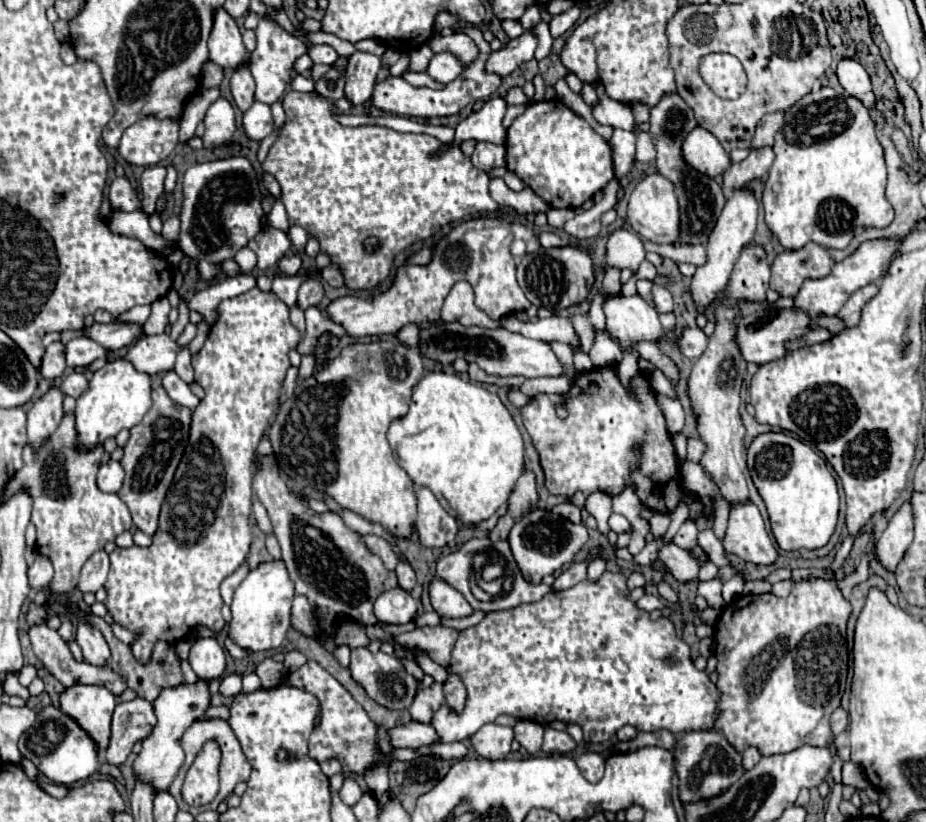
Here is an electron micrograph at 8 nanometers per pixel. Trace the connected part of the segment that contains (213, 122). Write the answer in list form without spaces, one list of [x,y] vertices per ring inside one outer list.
[[[219,98],[207,110],[203,124],[205,124],[205,134],[201,138],[203,148],[217,148],[217,146],[225,144],[235,132],[233,106],[225,98]]]

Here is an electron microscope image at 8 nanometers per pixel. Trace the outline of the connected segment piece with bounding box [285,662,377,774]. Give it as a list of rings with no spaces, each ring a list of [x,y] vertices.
[[[305,662],[299,672],[291,672],[285,678],[287,684],[295,684],[297,688],[307,690],[309,694],[321,700],[323,720],[315,730],[315,742],[309,742],[309,756],[317,762],[337,758],[343,764],[343,770],[349,774],[363,774],[377,760],[377,740],[375,740],[375,724],[369,720],[367,712],[353,700],[353,696],[317,662]]]

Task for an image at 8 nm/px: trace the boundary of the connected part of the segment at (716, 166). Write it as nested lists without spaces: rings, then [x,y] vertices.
[[[699,126],[687,134],[687,140],[683,142],[683,156],[687,156],[687,162],[695,170],[711,178],[723,174],[731,166],[731,158],[723,150],[721,142],[709,130]]]

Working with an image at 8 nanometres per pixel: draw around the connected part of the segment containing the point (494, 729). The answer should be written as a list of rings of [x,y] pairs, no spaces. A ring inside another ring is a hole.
[[[485,724],[471,736],[475,752],[487,760],[501,760],[511,752],[513,728],[499,724]]]

